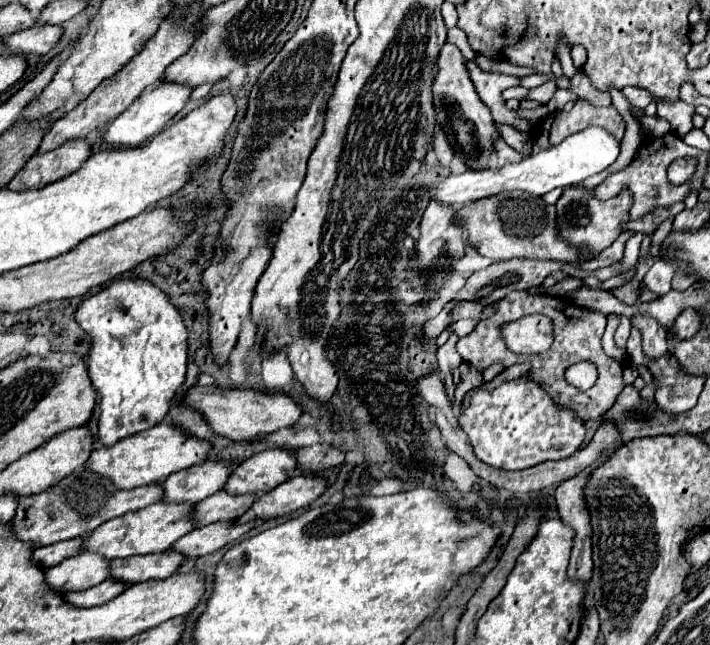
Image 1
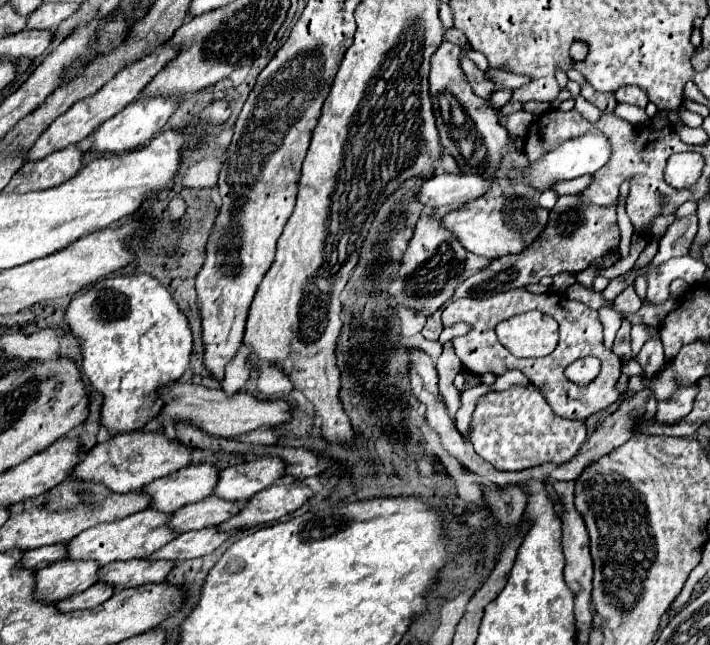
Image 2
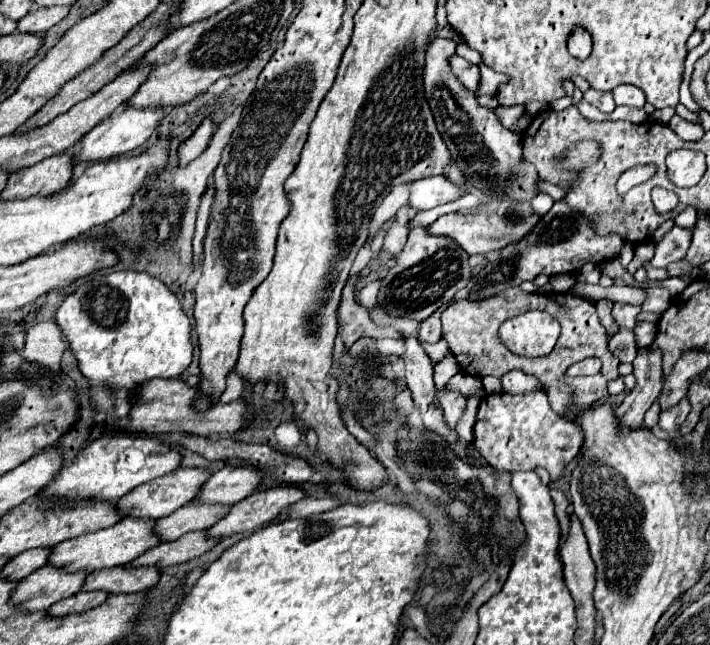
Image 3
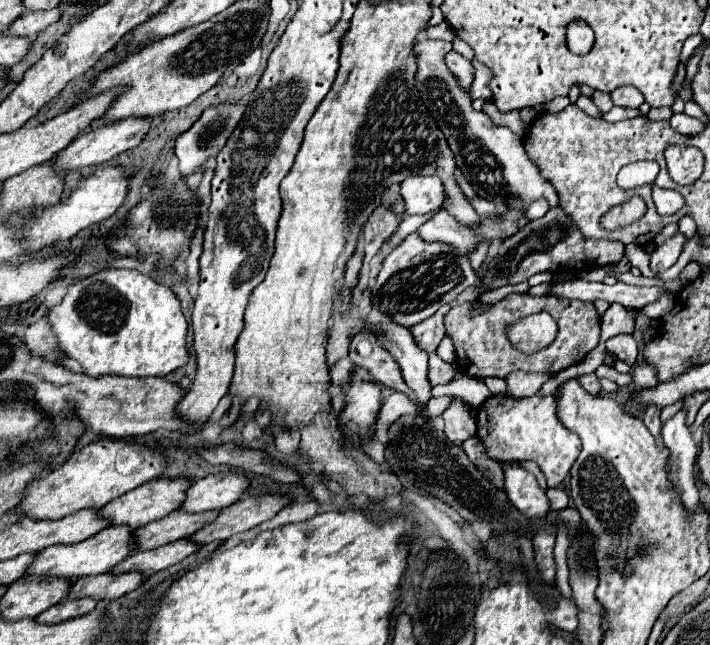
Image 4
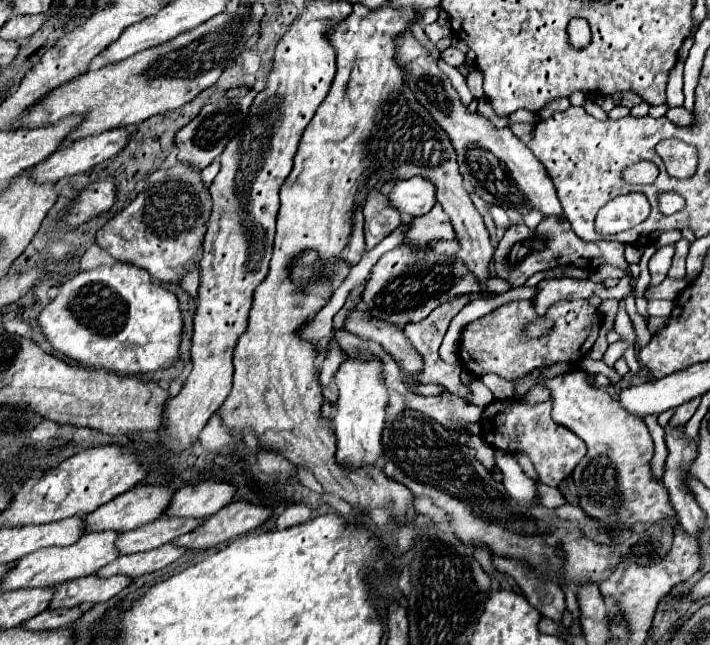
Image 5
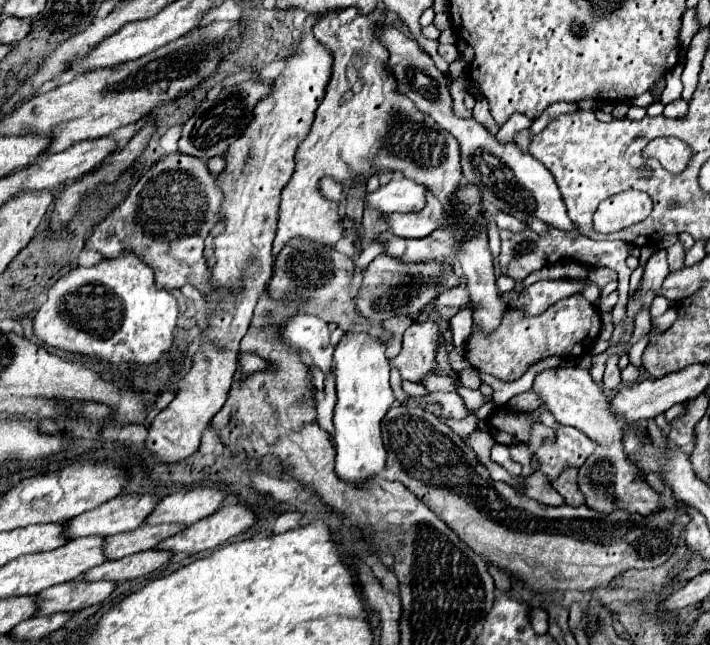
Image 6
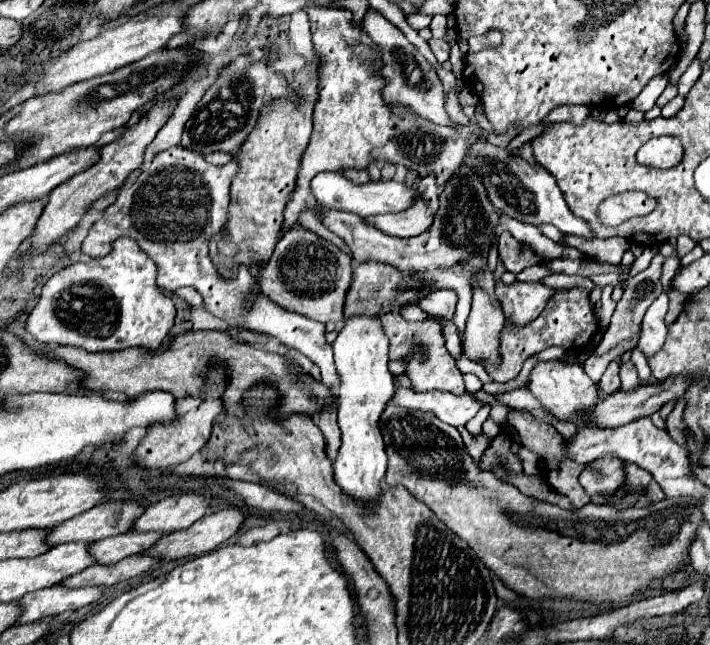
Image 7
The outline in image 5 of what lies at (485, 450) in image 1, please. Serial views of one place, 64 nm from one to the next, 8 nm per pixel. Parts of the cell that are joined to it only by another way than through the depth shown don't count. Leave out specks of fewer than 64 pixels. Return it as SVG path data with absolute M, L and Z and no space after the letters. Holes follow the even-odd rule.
M510 398L492 400L482 410L480 428L482 428L482 438L488 446L508 454L526 454L534 462L540 480L548 486L558 486L564 480L564 476L568 476L570 470L580 462L580 458L586 452L586 446L574 432L556 424L550 416L550 410L552 410L552 400L534 406Z

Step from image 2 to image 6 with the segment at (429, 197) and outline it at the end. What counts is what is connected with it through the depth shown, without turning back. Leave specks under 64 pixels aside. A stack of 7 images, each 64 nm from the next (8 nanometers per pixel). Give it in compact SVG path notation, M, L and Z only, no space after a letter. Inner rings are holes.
M398 178L366 196L366 204L382 212L420 212L426 206L426 186Z

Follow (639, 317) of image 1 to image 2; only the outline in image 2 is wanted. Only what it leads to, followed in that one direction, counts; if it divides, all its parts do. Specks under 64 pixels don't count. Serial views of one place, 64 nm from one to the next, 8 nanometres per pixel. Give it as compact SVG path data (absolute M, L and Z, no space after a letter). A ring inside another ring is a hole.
M654 330L652 336L646 340L646 344L642 346L642 350L640 350L636 360L644 368L646 378L654 376L664 366L666 358L664 358L664 348L662 348L662 340L660 340L660 332L658 330Z

